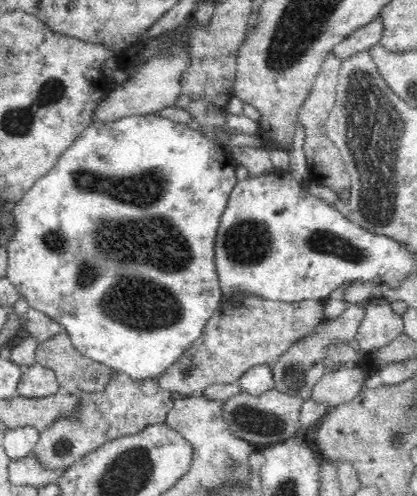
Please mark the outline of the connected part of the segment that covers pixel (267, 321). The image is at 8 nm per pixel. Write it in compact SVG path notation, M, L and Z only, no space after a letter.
M237 294L231 297L223 295L219 305L217 313L191 348L157 378L161 388L175 396L191 396L201 394L213 384L233 384L257 364L272 365L293 343L326 320L324 301L313 299L283 302L252 294Z

